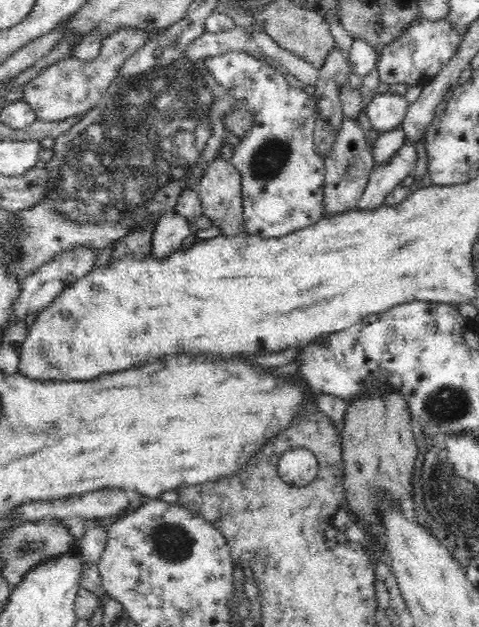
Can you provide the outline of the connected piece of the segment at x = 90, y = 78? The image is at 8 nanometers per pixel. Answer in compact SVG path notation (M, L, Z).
M135 29L114 30L114 34L103 40L99 54L90 61L81 61L75 57L65 57L42 70L37 77L29 80L24 87L23 101L27 102L37 120L45 122L62 121L71 116L85 114L107 94L113 84L119 66L138 48L157 38L159 33L141 33Z

